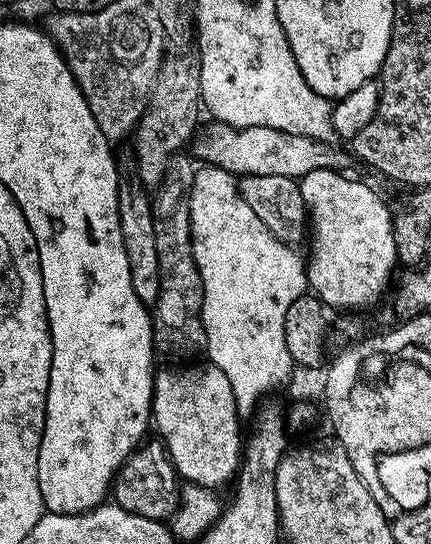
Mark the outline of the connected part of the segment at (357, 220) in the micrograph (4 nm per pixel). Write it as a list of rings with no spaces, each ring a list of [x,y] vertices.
[[[319,168],[298,180],[308,213],[310,240],[312,236],[312,257],[306,260],[308,283],[332,310],[368,308],[378,303],[380,295],[387,293],[393,283],[392,271],[398,268],[393,209],[370,185],[344,174],[335,168]]]

